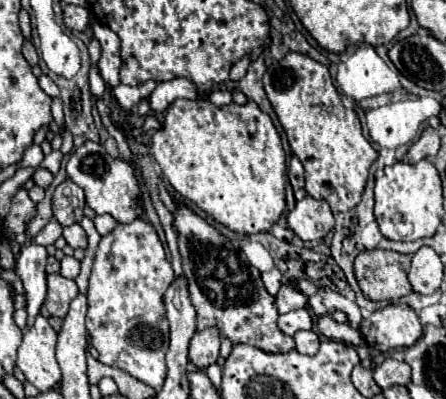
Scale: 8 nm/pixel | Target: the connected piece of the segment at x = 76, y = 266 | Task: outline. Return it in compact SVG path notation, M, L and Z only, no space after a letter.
M65 256L61 260L61 276L75 280L79 276L79 270L81 270L81 262L75 260L73 256Z

